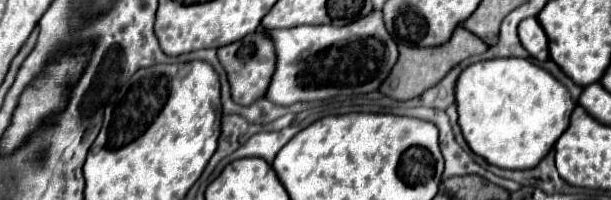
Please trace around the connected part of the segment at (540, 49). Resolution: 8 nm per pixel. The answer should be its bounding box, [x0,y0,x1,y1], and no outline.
[518,17,550,61]

